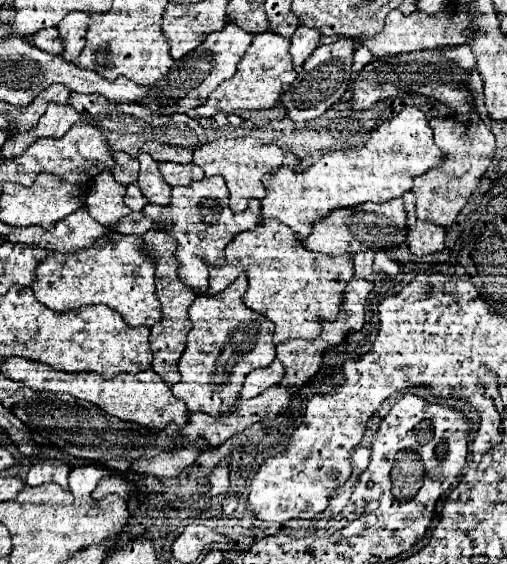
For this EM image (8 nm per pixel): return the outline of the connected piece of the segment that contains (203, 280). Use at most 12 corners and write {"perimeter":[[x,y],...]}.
{"perimeter":[[222,176],[180,188],[144,216],[170,220],[178,278],[208,292],[208,268],[260,218],[228,206]]}

